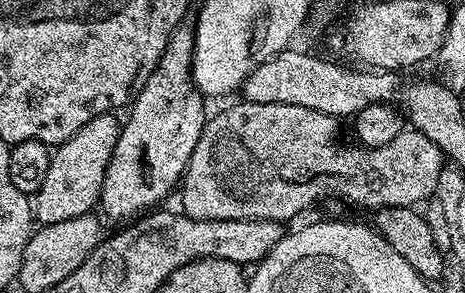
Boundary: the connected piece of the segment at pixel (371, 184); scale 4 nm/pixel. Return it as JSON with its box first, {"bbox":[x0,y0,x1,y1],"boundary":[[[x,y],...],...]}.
{"bbox":[180,101,444,224],"boundary":[[[237,101],[231,105],[227,111],[222,111],[218,116],[207,118],[206,128],[200,133],[200,141],[196,141],[196,149],[186,166],[186,173],[180,180],[180,192],[182,191],[182,207],[189,218],[192,219],[255,219],[256,221],[276,221],[285,224],[286,219],[294,219],[301,211],[309,209],[313,203],[318,203],[321,199],[326,199],[329,195],[335,195],[338,199],[343,199],[346,203],[355,203],[358,207],[374,207],[381,209],[384,207],[412,207],[417,208],[425,204],[439,190],[442,178],[442,163],[444,156],[440,148],[432,145],[424,133],[413,129],[404,129],[388,145],[379,147],[345,147],[338,143],[338,123],[339,120],[328,113],[320,113],[316,109],[304,109],[304,105],[284,105],[283,103],[247,103]]]}

